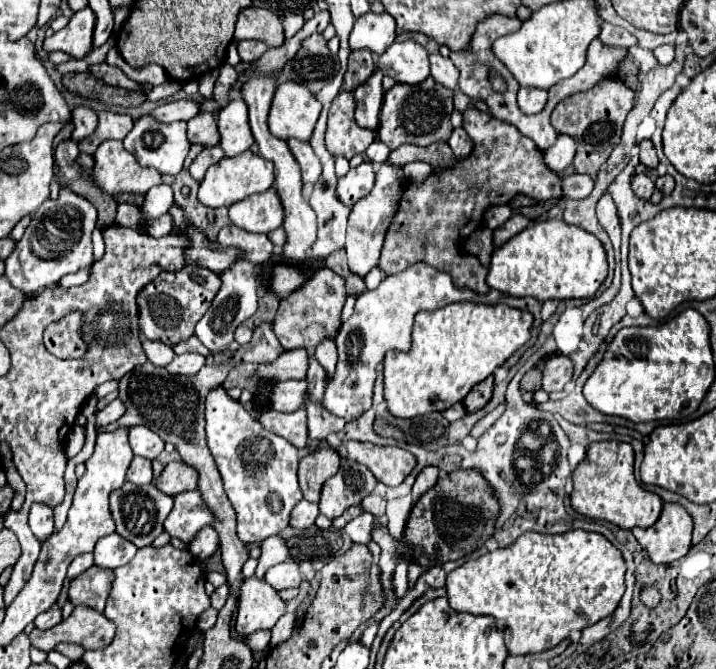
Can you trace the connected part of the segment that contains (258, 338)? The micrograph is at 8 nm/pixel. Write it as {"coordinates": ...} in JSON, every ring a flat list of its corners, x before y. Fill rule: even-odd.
{"coordinates":[[262,323,254,329,254,337,248,345,242,345,236,353,234,353,234,361,250,361,250,363,270,363,274,361,278,355,282,353,282,345,278,343,274,331,272,331,272,323]]}

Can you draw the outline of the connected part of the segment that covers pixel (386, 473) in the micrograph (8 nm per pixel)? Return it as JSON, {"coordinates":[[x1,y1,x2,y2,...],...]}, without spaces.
{"coordinates":[[346,441,338,447,338,453,366,465,374,477,386,485,400,485,414,467,414,455,400,447,378,447,370,443]]}

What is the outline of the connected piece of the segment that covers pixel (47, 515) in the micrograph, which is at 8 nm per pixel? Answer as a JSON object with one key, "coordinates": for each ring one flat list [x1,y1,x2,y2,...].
{"coordinates":[[34,503,30,507,30,529,40,539,46,541,54,529,54,513,46,503]]}

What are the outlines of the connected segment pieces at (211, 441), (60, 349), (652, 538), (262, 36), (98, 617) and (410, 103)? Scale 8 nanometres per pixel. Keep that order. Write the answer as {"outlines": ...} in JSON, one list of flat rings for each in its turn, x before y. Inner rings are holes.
{"outlines":[[[224,387,212,389,206,397,206,435,208,435,208,447,224,479,226,495,238,515,238,537,244,543,262,543,266,537,282,531,288,525,290,511,302,499,298,479,296,479,296,467,298,467,298,461,310,453,310,449,308,447,296,449,284,437,266,431,256,419,252,419,246,413,246,409,238,401,228,397]],[[82,311,68,313,58,323,52,323,44,331,46,349,60,359,80,359,80,357,84,357,88,347,86,347,86,341,82,337,82,323,84,323]],[[664,503,660,519,648,529,632,529,652,563,672,563,688,553,692,539,692,517,678,503]],[[260,7,242,9,238,15,232,43,238,43,242,39,258,39,268,43,268,47,282,45,284,31,280,17,270,9,260,9]],[[78,605,68,619,60,625,42,631,34,629,28,637,32,647,40,651,54,651,58,643,76,643,84,649,102,649,116,635,116,625,100,611,94,611,86,605]],[[428,77,424,83,418,85,396,83,392,89,384,93,378,139,386,143,390,149,398,149,404,143,412,143,420,147,428,147,430,143,446,143,454,131,450,123,450,115,454,111,452,101,454,101,454,93,438,85,432,77]]]}

